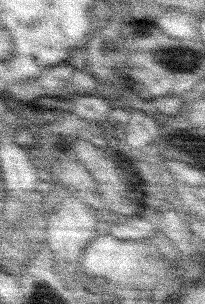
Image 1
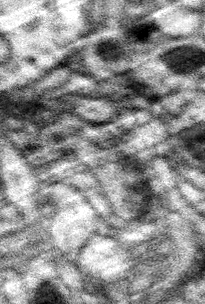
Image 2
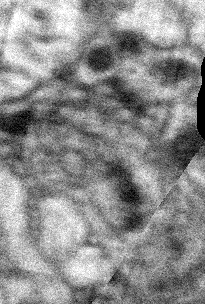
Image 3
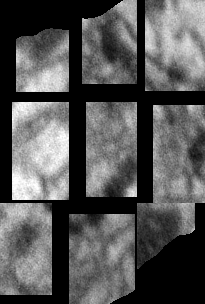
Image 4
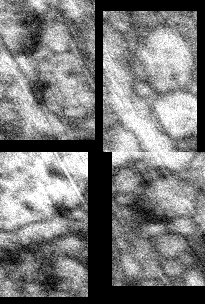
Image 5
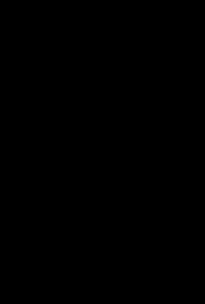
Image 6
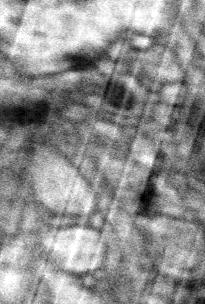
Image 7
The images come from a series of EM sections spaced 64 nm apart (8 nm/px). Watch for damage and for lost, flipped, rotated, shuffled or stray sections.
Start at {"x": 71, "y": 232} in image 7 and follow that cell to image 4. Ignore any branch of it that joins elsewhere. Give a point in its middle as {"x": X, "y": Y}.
{"x": 21, "y": 190}

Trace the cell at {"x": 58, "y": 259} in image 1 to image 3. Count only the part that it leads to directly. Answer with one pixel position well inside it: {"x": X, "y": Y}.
{"x": 62, "y": 228}

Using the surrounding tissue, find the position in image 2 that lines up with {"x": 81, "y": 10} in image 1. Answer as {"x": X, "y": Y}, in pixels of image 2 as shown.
{"x": 75, "y": 11}

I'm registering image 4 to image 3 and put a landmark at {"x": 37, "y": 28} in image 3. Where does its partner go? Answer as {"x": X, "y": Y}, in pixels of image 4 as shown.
{"x": 203, "y": 28}

